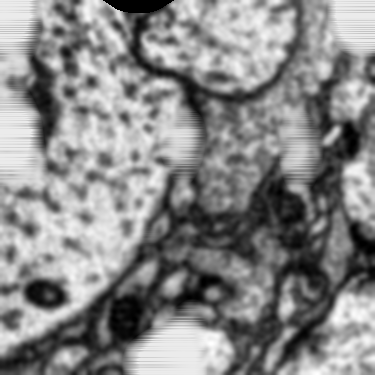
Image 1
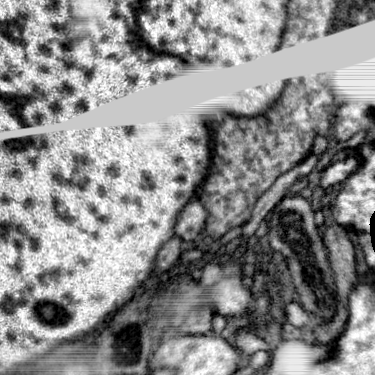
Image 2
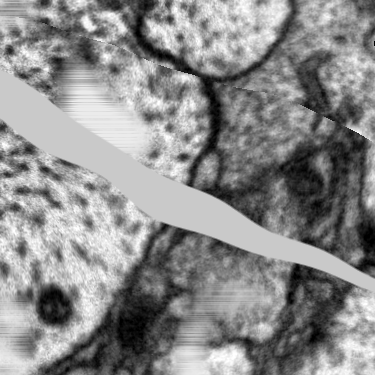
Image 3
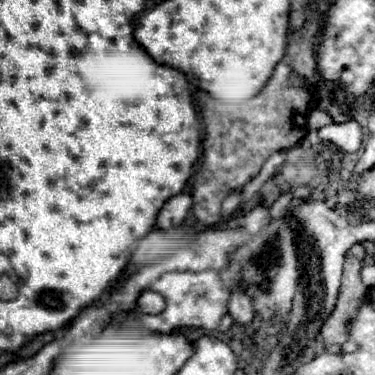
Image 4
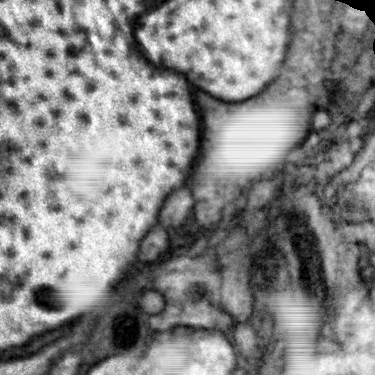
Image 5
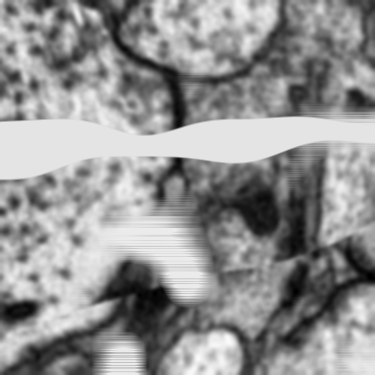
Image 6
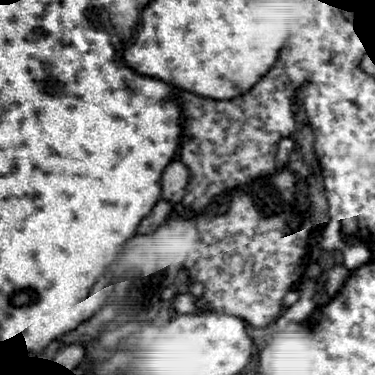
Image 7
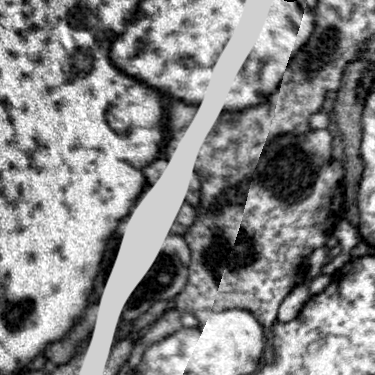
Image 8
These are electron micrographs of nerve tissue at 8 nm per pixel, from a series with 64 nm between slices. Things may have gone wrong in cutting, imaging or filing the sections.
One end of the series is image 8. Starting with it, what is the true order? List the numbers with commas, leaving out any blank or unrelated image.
8, 6, 7, 3, 1, 2, 5, 4

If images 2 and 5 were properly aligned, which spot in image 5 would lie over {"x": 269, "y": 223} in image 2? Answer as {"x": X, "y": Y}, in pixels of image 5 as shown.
{"x": 268, "y": 214}

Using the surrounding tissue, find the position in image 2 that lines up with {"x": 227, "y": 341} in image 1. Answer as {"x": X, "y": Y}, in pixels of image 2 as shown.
{"x": 228, "y": 345}

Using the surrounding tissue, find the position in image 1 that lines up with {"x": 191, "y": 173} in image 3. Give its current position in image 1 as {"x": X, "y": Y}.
{"x": 170, "y": 182}

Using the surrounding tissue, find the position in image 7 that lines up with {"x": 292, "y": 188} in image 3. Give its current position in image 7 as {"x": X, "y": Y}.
{"x": 259, "y": 211}

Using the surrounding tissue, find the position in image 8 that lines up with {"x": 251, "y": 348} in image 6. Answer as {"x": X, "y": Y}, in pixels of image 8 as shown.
{"x": 268, "y": 331}

